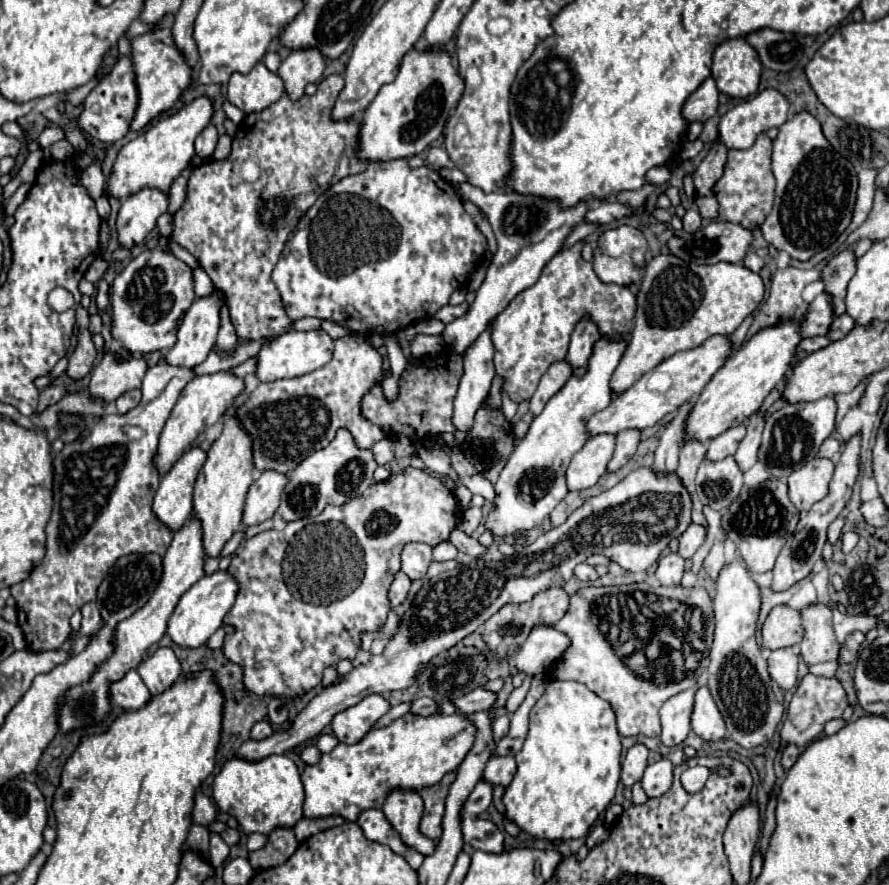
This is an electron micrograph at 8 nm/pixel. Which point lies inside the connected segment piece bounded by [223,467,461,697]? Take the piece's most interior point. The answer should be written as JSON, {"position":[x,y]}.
{"position":[306,594]}

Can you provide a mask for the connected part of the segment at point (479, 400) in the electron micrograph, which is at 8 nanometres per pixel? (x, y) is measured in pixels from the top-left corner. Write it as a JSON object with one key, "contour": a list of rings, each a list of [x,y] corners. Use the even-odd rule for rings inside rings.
{"contour":[[[487,329],[463,357],[465,373],[459,383],[453,411],[453,425],[461,433],[469,433],[473,429],[475,413],[489,395],[491,381],[495,377],[493,353],[495,349],[491,345],[491,331]]]}

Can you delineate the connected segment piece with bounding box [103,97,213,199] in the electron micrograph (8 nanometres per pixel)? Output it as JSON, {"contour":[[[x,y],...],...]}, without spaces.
{"contour":[[[201,97],[201,99],[195,99],[193,103],[185,105],[181,111],[159,119],[155,125],[151,125],[145,133],[141,133],[137,139],[129,141],[119,151],[117,161],[111,169],[109,181],[103,189],[103,195],[115,197],[115,199],[127,199],[141,189],[169,191],[175,177],[185,167],[189,167],[189,163],[195,155],[193,141],[209,125],[211,117],[213,117],[213,105],[209,99]]]}

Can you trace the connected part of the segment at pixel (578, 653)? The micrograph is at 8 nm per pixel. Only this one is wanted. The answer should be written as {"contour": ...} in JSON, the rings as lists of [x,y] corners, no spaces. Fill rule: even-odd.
{"contour":[[[585,587],[579,593],[571,595],[569,611],[559,623],[553,625],[555,629],[571,637],[571,647],[567,649],[567,653],[563,653],[559,665],[565,665],[565,679],[585,683],[593,693],[597,693],[601,699],[611,703],[617,715],[617,729],[621,737],[637,737],[637,735],[659,737],[661,735],[661,723],[659,723],[661,705],[669,697],[689,689],[691,685],[683,685],[683,681],[669,683],[669,685],[657,685],[653,681],[645,681],[637,677],[629,667],[625,667],[623,661],[615,655],[609,641],[605,639],[605,635],[599,631],[599,625],[593,621],[595,599],[599,597],[603,597],[601,587]]]}

